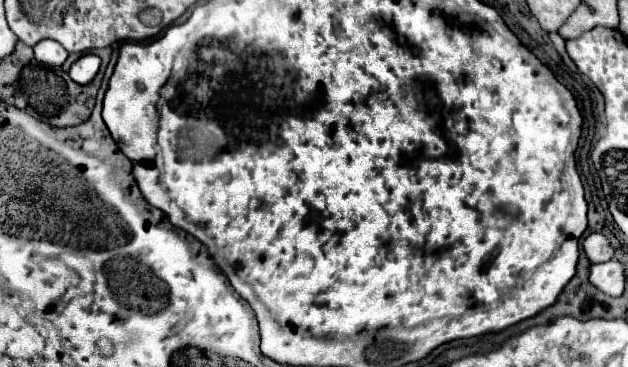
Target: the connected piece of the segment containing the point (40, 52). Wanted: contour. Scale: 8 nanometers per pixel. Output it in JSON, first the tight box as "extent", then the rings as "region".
{"extent":[34,39,68,65],"region":[[[44,39],[40,41],[36,47],[34,47],[34,55],[40,63],[46,63],[46,65],[62,65],[68,57],[66,49],[62,49],[56,41],[52,39]]]}

